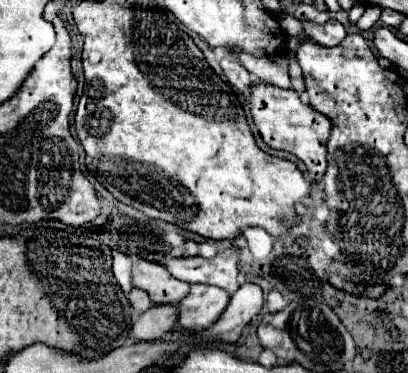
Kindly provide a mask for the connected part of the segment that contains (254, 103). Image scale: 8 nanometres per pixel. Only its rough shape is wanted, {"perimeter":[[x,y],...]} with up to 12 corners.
{"perimeter":[[251,86],[251,114],[271,148],[323,180],[331,122],[293,88]]}

